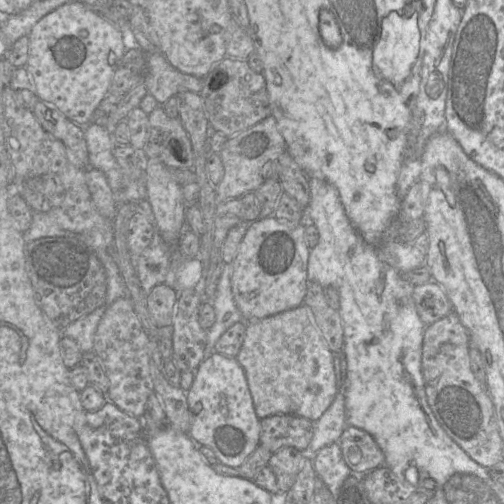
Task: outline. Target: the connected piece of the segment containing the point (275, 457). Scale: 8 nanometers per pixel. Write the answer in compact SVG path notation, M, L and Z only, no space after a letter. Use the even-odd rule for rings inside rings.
M283 447L271 455L268 466L276 477L279 493L286 494L292 487L303 458L304 453L293 447Z

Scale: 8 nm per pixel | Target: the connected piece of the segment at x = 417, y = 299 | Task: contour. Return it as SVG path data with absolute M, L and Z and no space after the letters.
M435 281L415 286L412 295L417 313L426 326L453 311L453 305L447 293Z

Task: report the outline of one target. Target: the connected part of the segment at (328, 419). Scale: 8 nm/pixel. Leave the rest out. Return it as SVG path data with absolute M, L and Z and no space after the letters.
M337 392L329 408L313 422L314 433L308 447L308 454L316 454L323 447L338 443L346 426L345 396L344 393Z

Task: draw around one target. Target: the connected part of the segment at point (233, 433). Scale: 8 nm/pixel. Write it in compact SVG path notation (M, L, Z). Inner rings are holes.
M217 352L204 358L194 372L192 386L186 395L191 413L189 436L197 445L209 447L220 463L233 468L240 467L259 445L261 419L256 415L244 370L237 359ZM222 398L226 399L228 405L228 412L224 415L220 412Z

